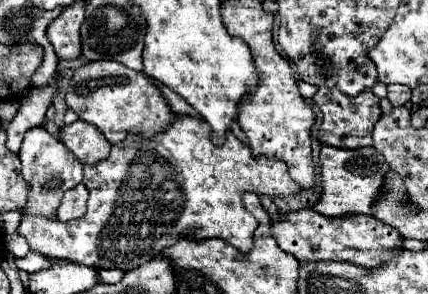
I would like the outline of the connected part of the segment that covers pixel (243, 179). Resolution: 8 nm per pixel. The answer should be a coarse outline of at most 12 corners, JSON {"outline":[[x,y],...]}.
{"outline":[[176,115],[112,145],[84,217],[24,215],[30,249],[136,269],[188,237],[250,253],[242,195],[298,195],[284,161]]}

